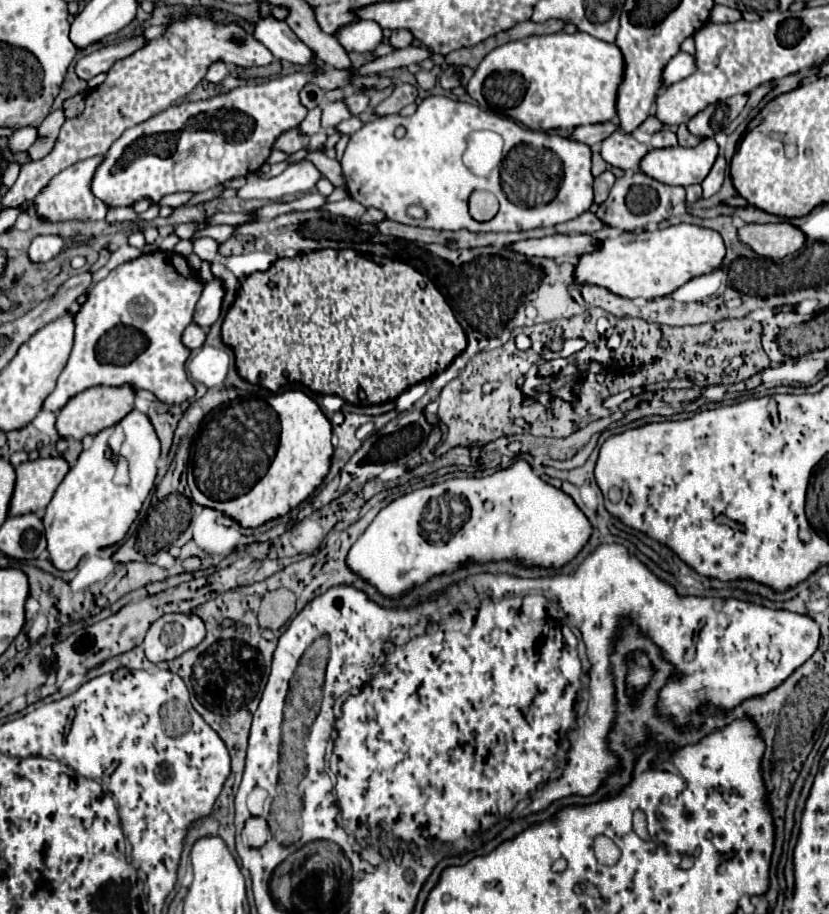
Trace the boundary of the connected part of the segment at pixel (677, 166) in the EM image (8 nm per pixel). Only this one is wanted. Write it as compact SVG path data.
M703 139L697 147L665 147L665 149L649 149L649 153L639 161L639 169L667 185L693 185L701 183L715 157L717 143L713 139Z

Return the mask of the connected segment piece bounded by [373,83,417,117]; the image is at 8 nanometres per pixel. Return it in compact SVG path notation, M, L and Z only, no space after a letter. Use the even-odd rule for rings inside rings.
M403 83L403 85L397 85L397 89L385 101L381 101L377 107L373 107L373 113L379 117L399 113L405 105L413 103L415 99L417 99L417 89L409 83Z

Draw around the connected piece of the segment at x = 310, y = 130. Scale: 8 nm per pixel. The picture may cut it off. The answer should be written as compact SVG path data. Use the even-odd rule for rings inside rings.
M315 107L315 109L311 109L309 113L307 113L307 117L301 121L301 125L299 125L299 129L301 129L301 133L303 135L315 135L319 129L321 129L321 125L319 125L319 119L321 119L321 109L319 107Z

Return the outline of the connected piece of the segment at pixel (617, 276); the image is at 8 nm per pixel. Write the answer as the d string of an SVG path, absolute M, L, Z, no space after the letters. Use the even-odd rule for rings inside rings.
M673 225L667 229L655 229L655 231L637 231L637 233L623 233L615 239L603 239L599 247L593 253L583 253L579 257L579 263L575 265L575 283L577 285L597 285L605 287L611 293L625 297L625 299L655 299L665 297L679 289L689 279L715 271L725 257L725 245L717 231L697 227L697 225Z

